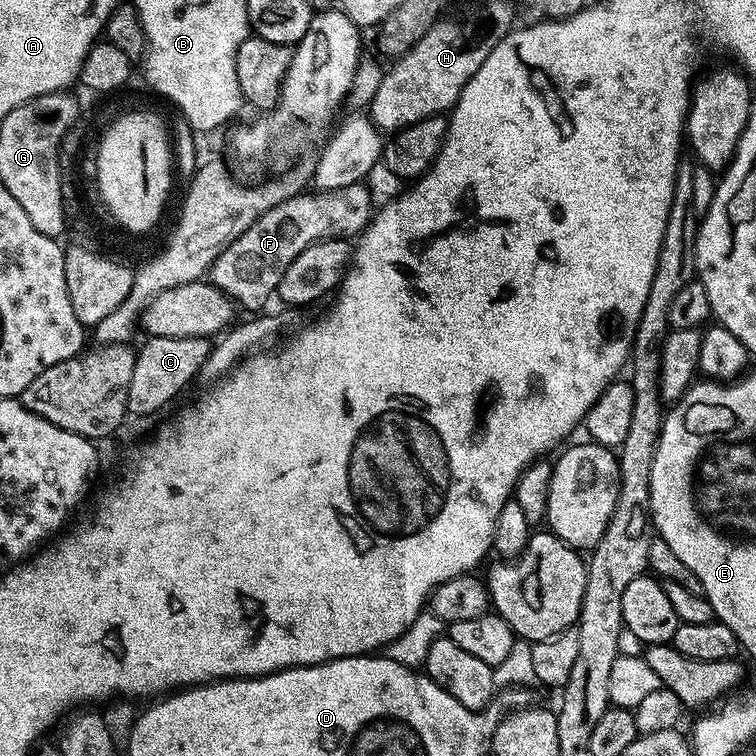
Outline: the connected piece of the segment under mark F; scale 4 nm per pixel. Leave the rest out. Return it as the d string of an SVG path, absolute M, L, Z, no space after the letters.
M364 182L344 189L300 192L278 202L278 206L270 206L270 210L250 226L250 230L230 242L230 246L226 246L212 264L210 282L243 311L245 308L248 314L259 313L267 309L264 307L268 299L276 296L276 288L282 282L282 274L286 274L286 266L290 266L306 246L319 240L359 237L373 215L372 195Z

